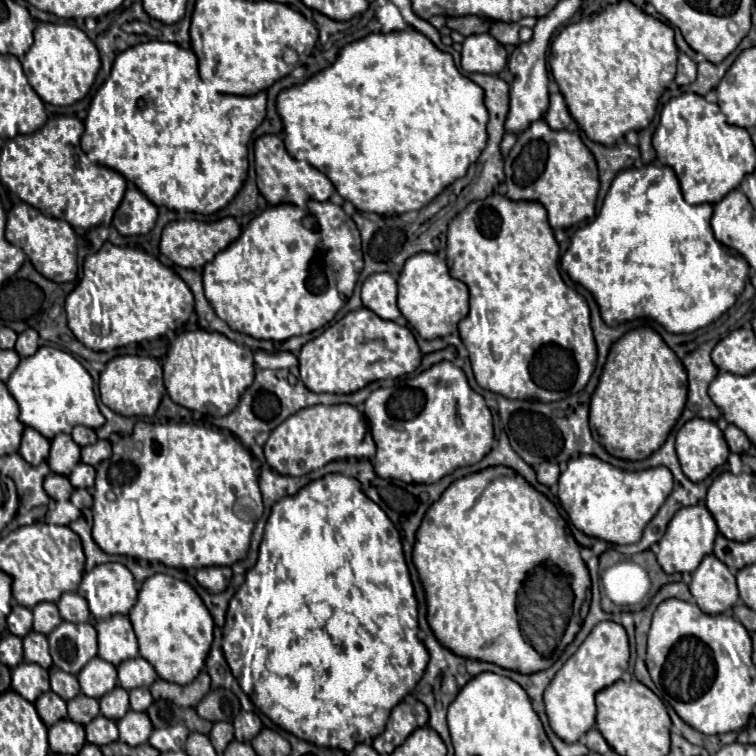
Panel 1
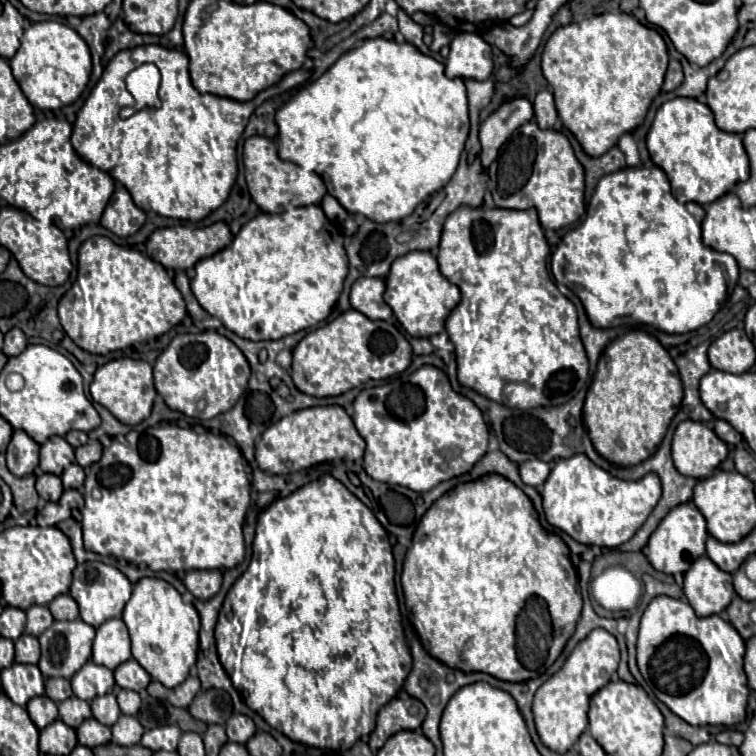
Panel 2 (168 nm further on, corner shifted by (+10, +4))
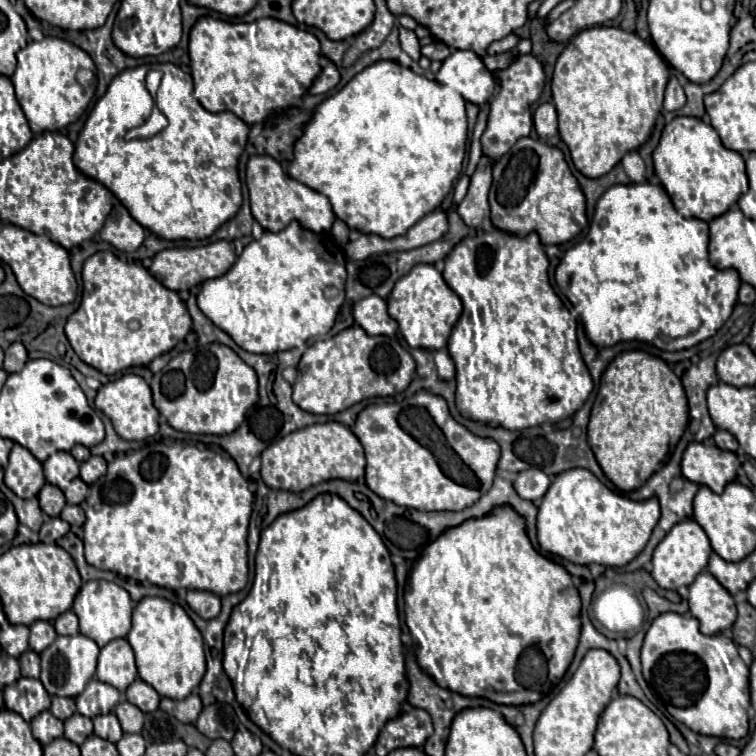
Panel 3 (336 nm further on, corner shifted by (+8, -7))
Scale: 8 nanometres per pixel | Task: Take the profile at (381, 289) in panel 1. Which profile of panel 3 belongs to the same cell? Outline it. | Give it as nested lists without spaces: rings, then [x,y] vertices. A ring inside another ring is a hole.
[[[378,295],[354,303],[354,321],[368,335],[394,335],[398,329],[396,321],[386,311],[386,303]]]

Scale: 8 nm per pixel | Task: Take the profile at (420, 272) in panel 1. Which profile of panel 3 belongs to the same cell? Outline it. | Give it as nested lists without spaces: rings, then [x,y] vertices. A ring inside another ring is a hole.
[[[416,265],[408,275],[400,277],[388,297],[388,313],[398,323],[410,347],[442,349],[448,343],[450,331],[462,313],[460,297],[446,285],[442,273],[434,265]]]

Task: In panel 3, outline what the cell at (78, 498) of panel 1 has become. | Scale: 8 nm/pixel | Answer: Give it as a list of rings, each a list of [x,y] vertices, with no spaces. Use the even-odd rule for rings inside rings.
[[[66,505],[66,507],[62,509],[60,517],[62,517],[64,521],[68,521],[70,525],[80,525],[80,527],[82,527],[86,521],[85,513],[82,511],[80,505]]]

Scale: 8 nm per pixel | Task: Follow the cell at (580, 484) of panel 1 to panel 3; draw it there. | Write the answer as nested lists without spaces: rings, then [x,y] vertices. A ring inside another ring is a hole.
[[[572,469],[552,481],[538,507],[538,543],[542,551],[576,565],[624,567],[644,549],[658,519],[656,497],[632,501],[610,491],[588,469]]]

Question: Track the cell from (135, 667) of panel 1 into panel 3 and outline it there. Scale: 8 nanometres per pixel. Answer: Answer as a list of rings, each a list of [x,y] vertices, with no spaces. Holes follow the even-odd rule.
[[[136,679],[128,691],[126,691],[126,699],[136,705],[140,711],[144,713],[152,713],[158,709],[158,703],[160,703],[160,695],[148,685],[144,683],[142,679]]]

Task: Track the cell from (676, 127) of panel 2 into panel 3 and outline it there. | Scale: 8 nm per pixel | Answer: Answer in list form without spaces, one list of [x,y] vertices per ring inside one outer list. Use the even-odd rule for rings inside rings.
[[[672,119],[664,127],[652,157],[656,175],[682,217],[712,221],[714,217],[720,217],[724,211],[728,211],[738,201],[738,197],[748,191],[742,155],[726,149],[714,127],[706,125],[702,119]]]

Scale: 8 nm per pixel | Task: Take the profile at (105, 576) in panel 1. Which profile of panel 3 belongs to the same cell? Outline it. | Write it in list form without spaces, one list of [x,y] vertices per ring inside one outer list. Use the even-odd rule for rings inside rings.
[[[88,581],[82,585],[80,593],[74,599],[72,611],[76,613],[80,621],[80,633],[94,639],[98,647],[104,647],[106,643],[126,637],[130,631],[130,615],[132,615],[132,599],[128,591],[118,587],[116,583],[110,581]]]

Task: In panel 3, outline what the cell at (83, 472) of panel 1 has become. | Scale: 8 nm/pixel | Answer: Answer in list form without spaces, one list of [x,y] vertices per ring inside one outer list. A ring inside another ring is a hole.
[[[74,479],[70,483],[70,487],[64,491],[64,495],[66,495],[66,501],[68,503],[80,505],[86,499],[86,495],[88,495],[88,485],[82,479]]]

